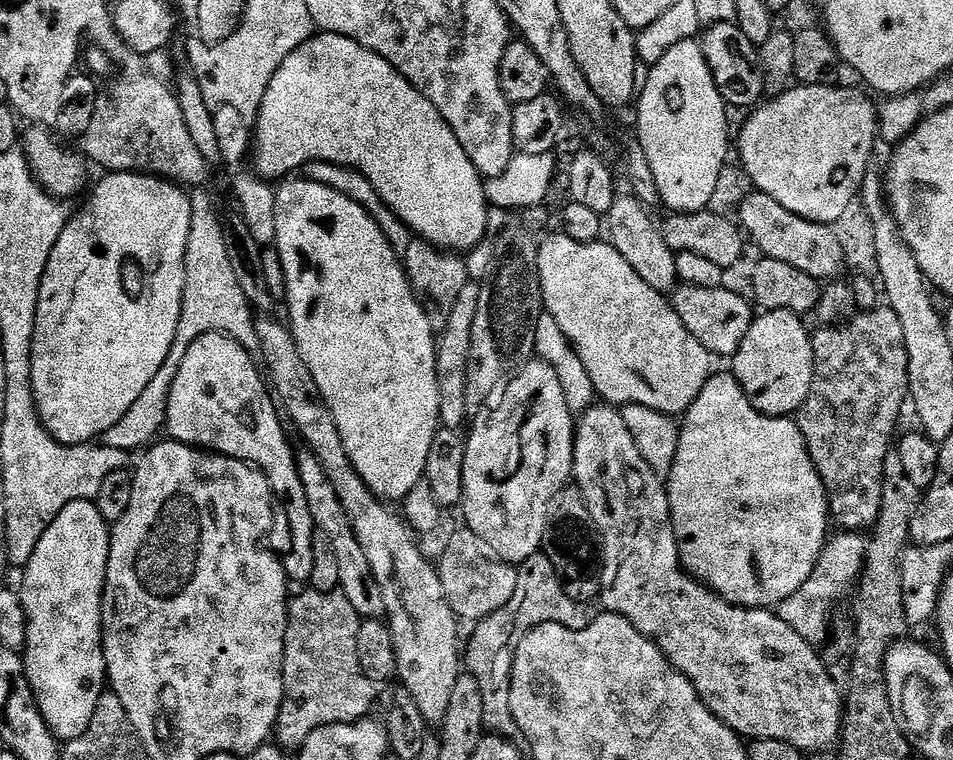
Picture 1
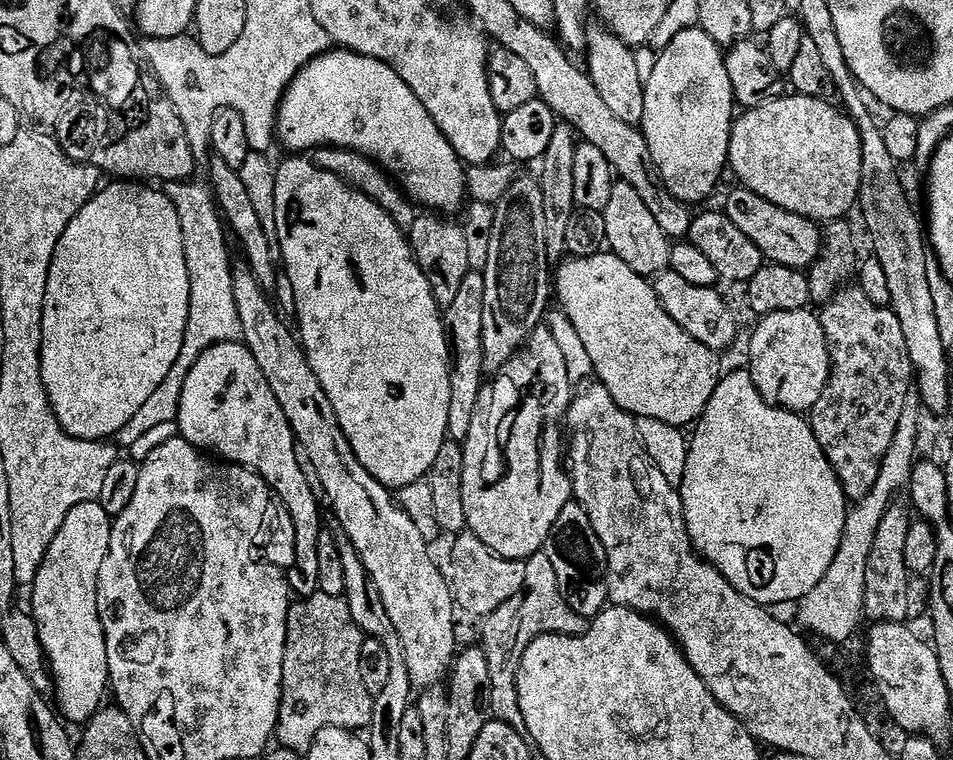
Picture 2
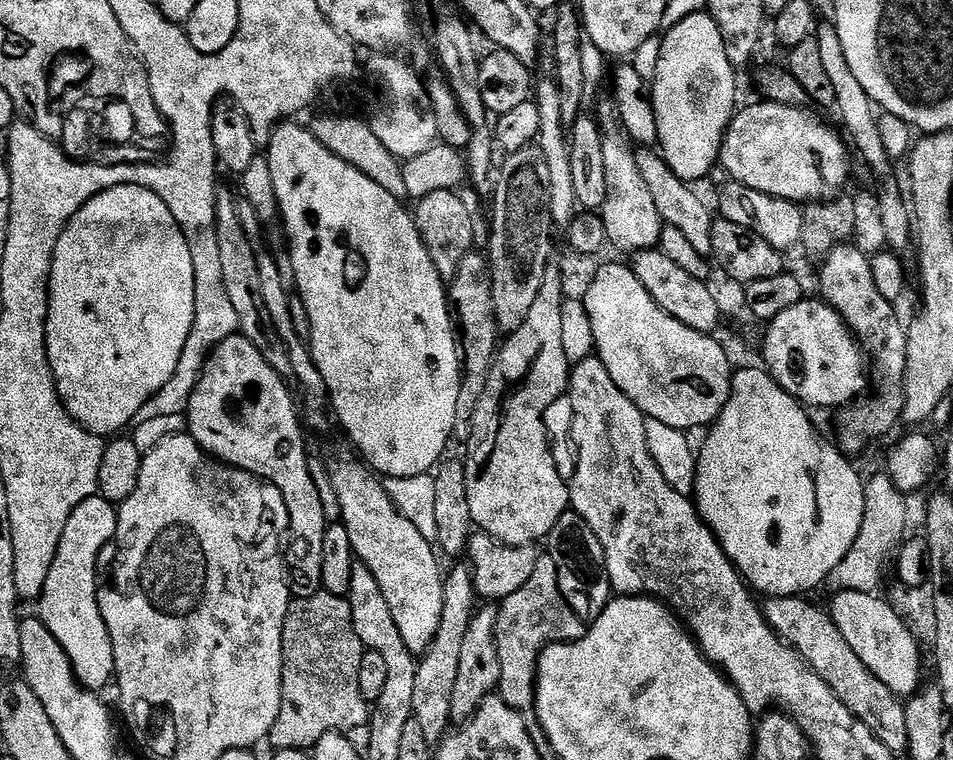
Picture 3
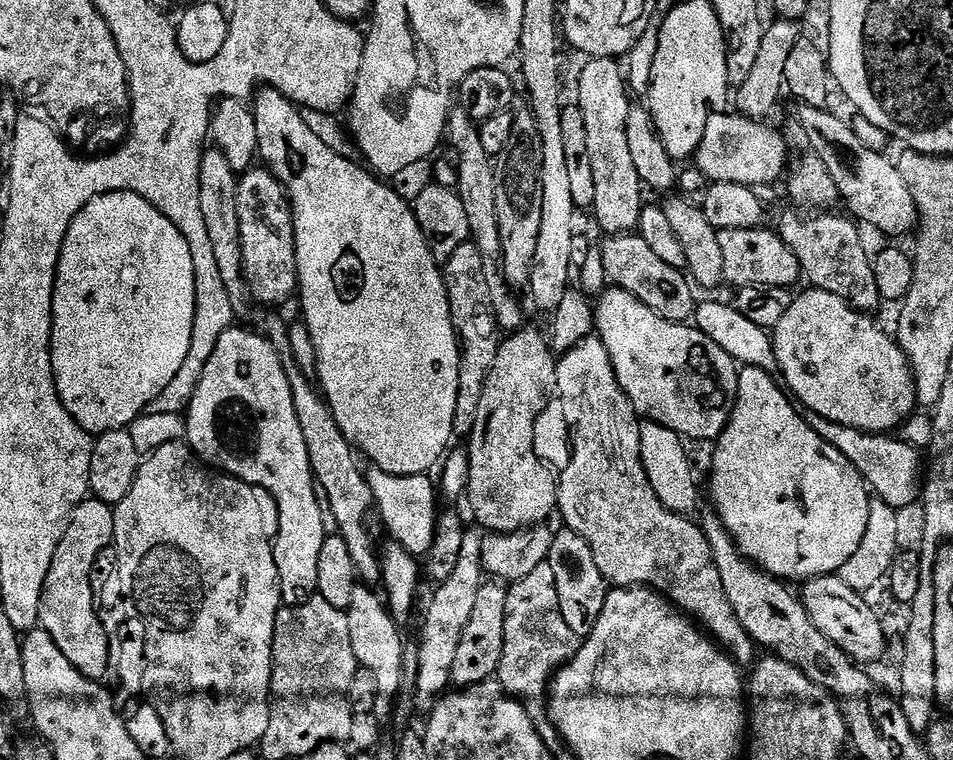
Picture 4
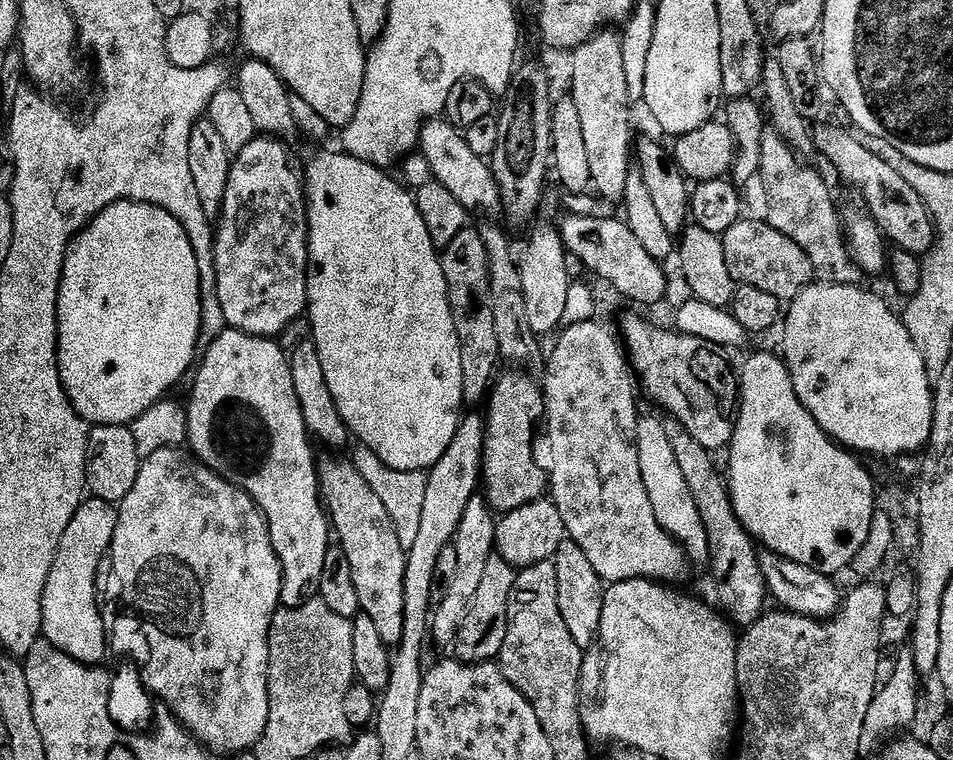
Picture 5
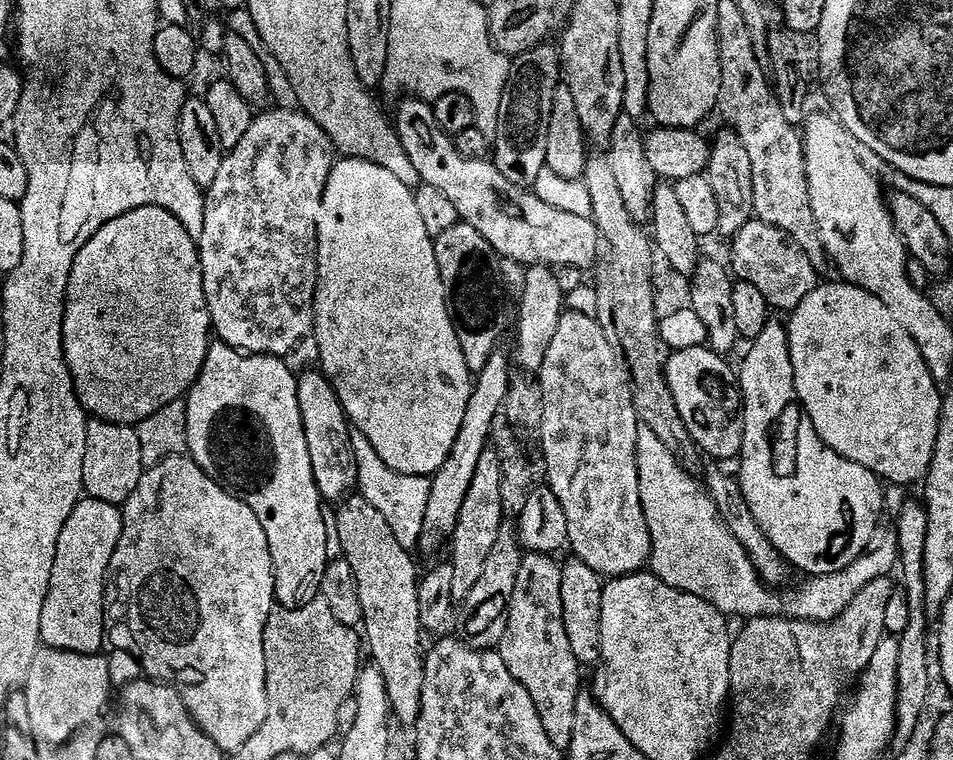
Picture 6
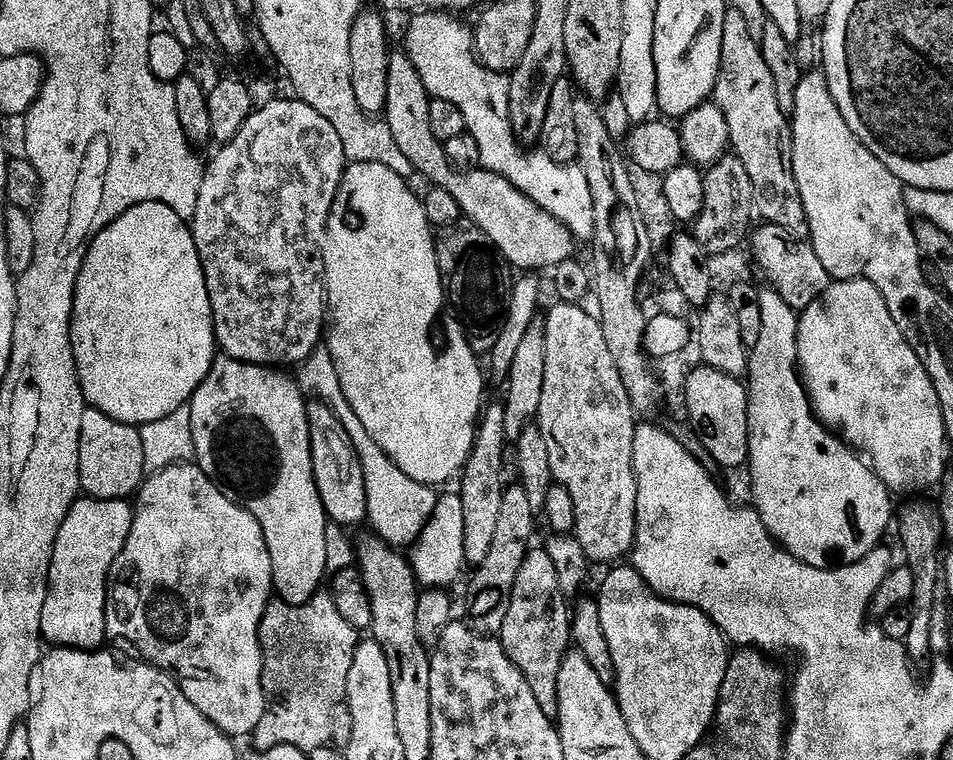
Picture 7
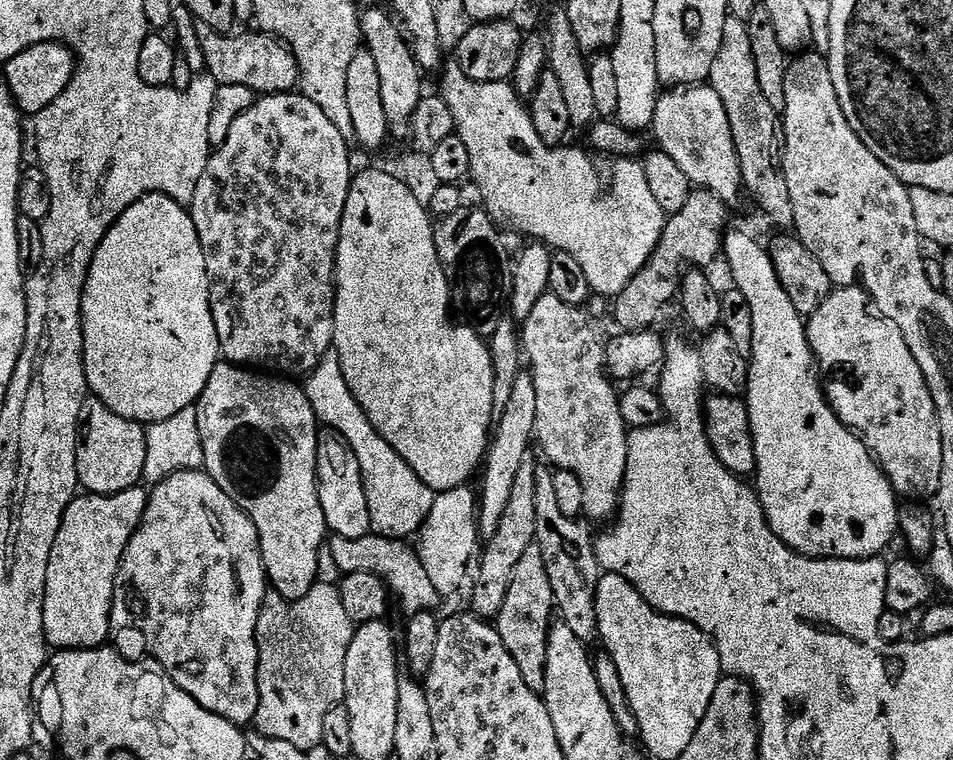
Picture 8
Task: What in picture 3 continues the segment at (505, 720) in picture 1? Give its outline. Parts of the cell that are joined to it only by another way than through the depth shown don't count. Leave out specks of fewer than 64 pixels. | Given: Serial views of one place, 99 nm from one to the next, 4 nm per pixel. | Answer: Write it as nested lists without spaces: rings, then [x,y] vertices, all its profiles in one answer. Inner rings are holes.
[[[541,554],[534,566],[534,574],[530,574],[526,586],[522,586],[522,590],[510,594],[510,598],[503,600],[496,614],[496,646],[498,648],[498,666],[500,667],[498,695],[506,702],[506,706],[510,706],[510,710],[519,714],[522,722],[526,722],[530,726],[536,724],[534,679],[536,663],[540,660],[541,654],[551,644],[571,644],[574,640],[581,640],[585,631],[585,621],[576,617],[562,598],[558,586],[558,570],[554,570],[554,562],[547,554]]]

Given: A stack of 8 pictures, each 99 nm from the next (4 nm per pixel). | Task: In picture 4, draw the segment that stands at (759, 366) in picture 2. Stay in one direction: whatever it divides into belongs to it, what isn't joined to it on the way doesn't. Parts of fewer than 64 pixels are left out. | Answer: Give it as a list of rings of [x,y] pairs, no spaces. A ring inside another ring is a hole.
[[[809,287],[807,291],[793,299],[790,310],[771,333],[774,364],[777,369],[780,367],[782,380],[784,375],[787,391],[805,409],[816,411],[831,422],[862,432],[891,433],[891,428],[898,427],[918,408],[916,383],[906,354],[889,333],[888,337],[870,317],[863,316],[863,311],[838,298],[838,294],[830,294],[825,288]]]

